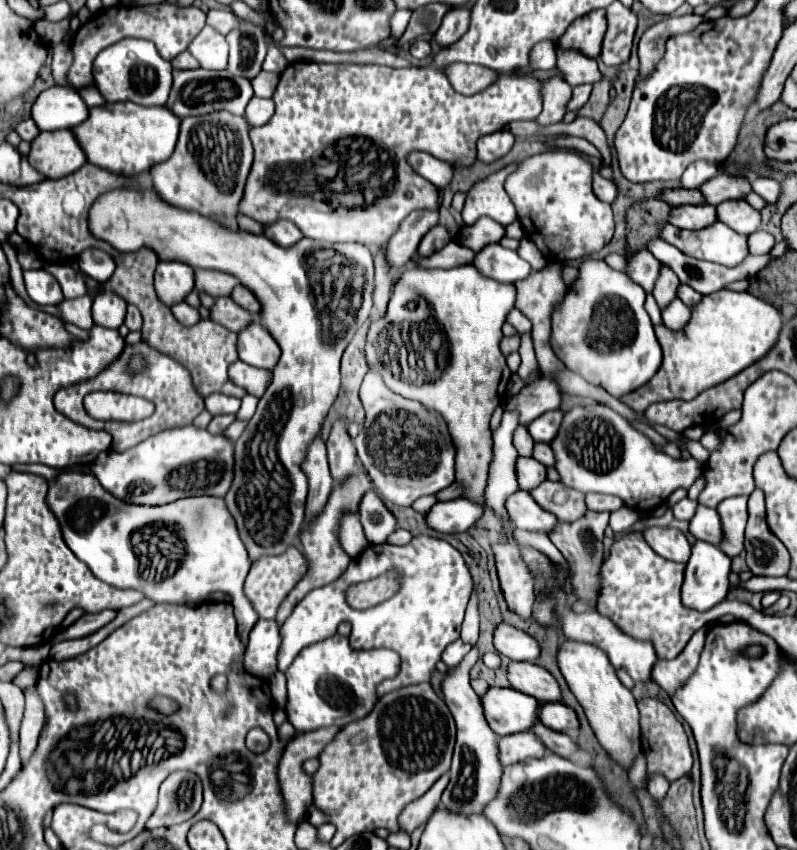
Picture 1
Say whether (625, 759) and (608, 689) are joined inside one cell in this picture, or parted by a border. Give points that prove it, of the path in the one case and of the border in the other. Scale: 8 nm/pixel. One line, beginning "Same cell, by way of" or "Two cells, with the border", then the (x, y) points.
Same cell, by way of (606, 725)

